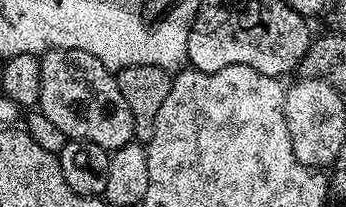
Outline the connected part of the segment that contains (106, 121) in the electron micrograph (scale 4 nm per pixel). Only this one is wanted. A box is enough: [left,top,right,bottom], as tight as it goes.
[39,48,134,150]

